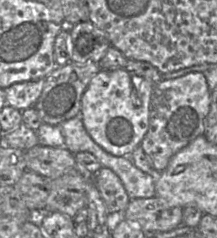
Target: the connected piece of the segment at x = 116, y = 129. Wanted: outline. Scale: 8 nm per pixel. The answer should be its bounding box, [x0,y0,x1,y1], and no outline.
[80,68,155,157]

